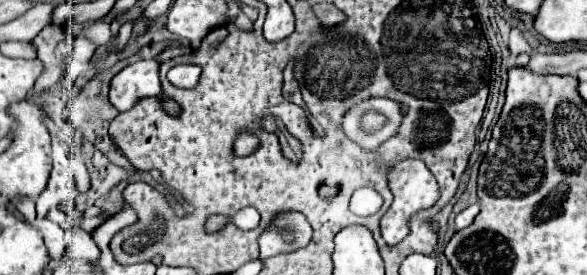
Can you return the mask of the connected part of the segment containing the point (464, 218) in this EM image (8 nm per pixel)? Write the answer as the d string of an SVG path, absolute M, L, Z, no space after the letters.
M477 203L471 205L471 207L467 207L467 209L463 209L463 211L455 217L455 227L457 227L457 231L459 231L459 229L465 229L467 225L471 225L477 213L479 213L479 205L477 205Z

